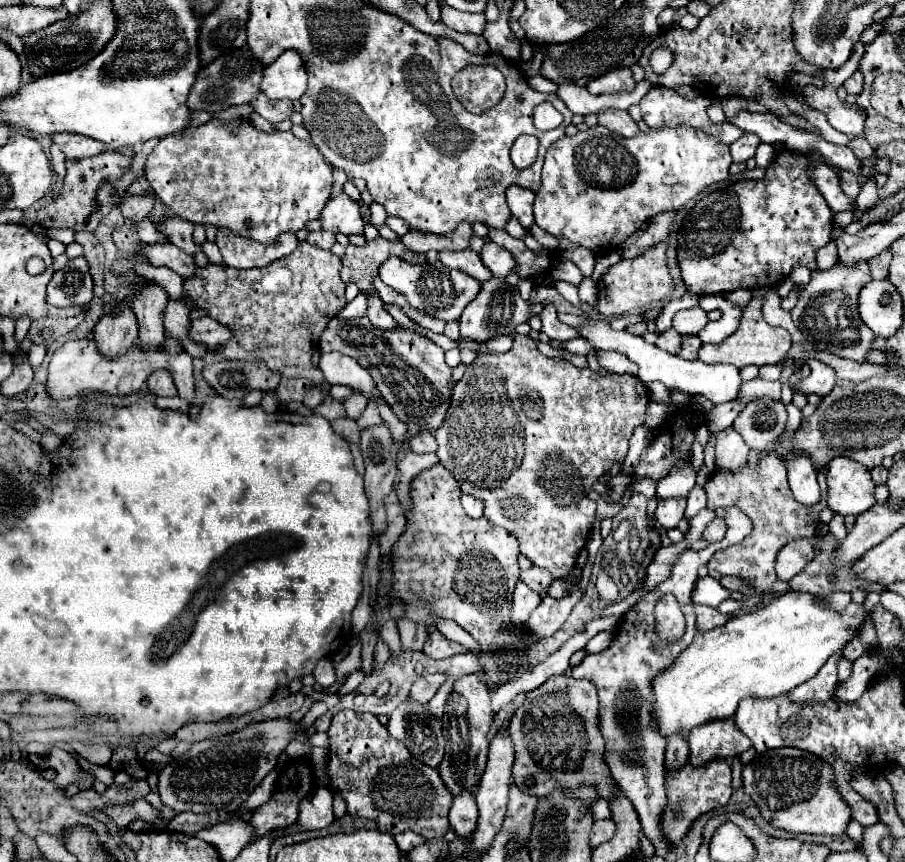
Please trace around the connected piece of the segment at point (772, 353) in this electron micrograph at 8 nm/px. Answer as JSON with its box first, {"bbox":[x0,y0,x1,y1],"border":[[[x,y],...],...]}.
{"bbox":[698,287,790,369],"border":[[[756,287],[752,291],[752,299],[750,299],[750,307],[746,307],[746,313],[742,317],[742,323],[740,327],[736,329],[736,333],[732,333],[728,339],[724,339],[722,343],[718,345],[702,345],[700,351],[698,351],[698,359],[702,363],[708,363],[708,365],[714,365],[714,363],[728,363],[728,365],[734,365],[738,369],[746,367],[746,365],[756,365],[756,367],[762,367],[762,365],[768,365],[768,363],[780,363],[788,349],[790,349],[790,333],[786,329],[780,329],[780,327],[772,327],[764,321],[762,317],[762,301],[764,301],[764,295],[766,295],[766,287]]]}

